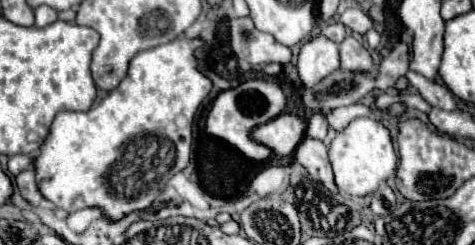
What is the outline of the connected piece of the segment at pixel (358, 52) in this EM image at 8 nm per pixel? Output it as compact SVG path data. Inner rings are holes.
M347 37L339 45L339 55L341 55L341 69L347 69L347 71L369 71L373 67L369 51L355 37Z

